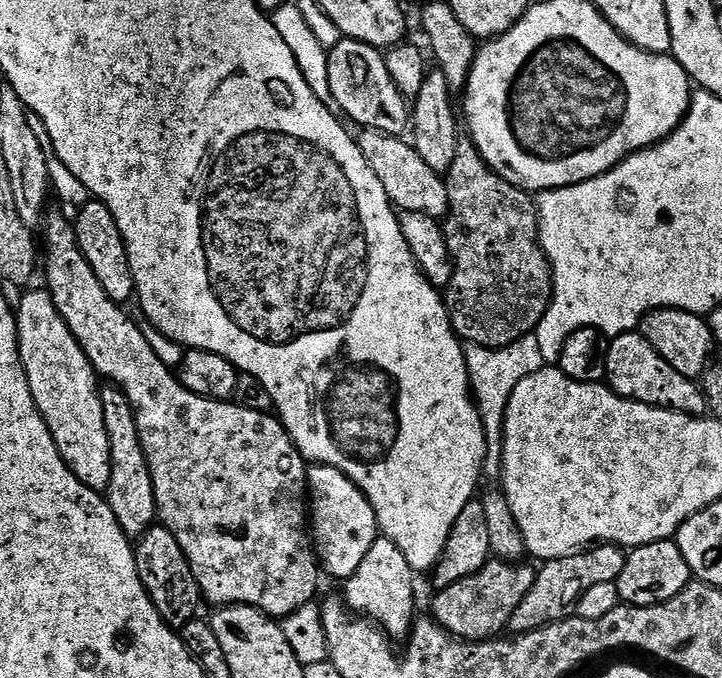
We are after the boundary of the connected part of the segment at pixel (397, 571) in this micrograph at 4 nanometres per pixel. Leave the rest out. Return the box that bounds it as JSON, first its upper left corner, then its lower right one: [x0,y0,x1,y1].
[342,538,417,638]

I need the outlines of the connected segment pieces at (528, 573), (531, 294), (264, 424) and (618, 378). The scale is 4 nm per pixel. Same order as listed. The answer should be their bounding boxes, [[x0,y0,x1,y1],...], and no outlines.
[[431,558,537,640],[442,138,552,348],[42,211,321,618],[602,331,705,414]]

